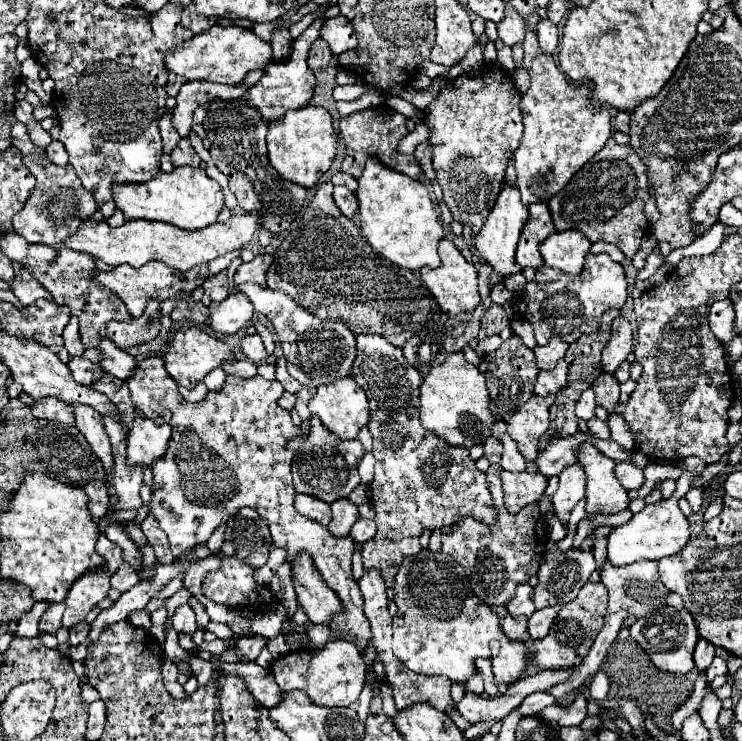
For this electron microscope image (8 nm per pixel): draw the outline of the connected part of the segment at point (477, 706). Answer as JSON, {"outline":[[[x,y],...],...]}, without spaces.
{"outline":[[[577,666],[565,670],[541,670],[533,676],[523,676],[515,684],[511,684],[503,696],[493,696],[489,700],[485,696],[473,694],[471,690],[465,690],[465,698],[457,704],[457,710],[469,724],[503,720],[513,708],[521,704],[525,696],[539,690],[547,690],[561,680],[567,680],[567,674],[575,672],[575,668]]]}

